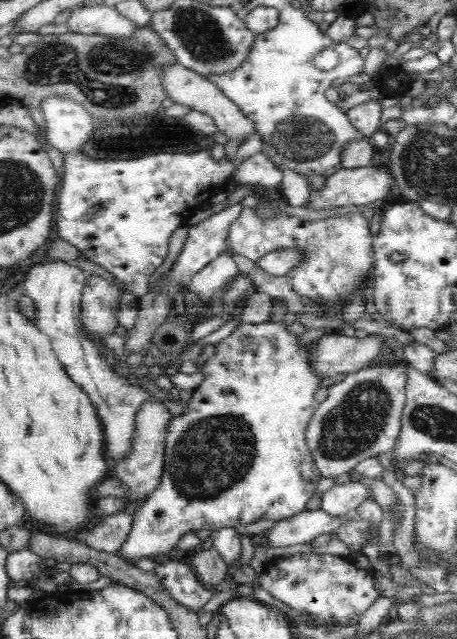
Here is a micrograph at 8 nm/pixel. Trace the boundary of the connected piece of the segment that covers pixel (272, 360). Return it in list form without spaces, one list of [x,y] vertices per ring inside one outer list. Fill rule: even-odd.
[[[270,320],[261,324],[249,324],[249,326],[238,326],[223,342],[217,344],[217,354],[207,361],[202,368],[203,382],[192,394],[191,399],[185,404],[181,416],[171,417],[164,428],[164,457],[162,464],[162,475],[157,490],[153,492],[147,501],[136,509],[131,515],[131,526],[125,540],[116,550],[116,555],[121,562],[128,566],[137,566],[143,560],[160,561],[174,549],[174,544],[184,534],[197,530],[216,531],[220,528],[235,528],[239,525],[253,524],[253,522],[281,522],[306,512],[307,504],[316,493],[319,492],[318,484],[322,476],[316,469],[316,464],[310,455],[310,450],[305,442],[304,428],[311,421],[311,415],[316,408],[315,392],[323,385],[311,373],[306,363],[306,347],[301,347],[297,337],[286,329],[282,322]]]

